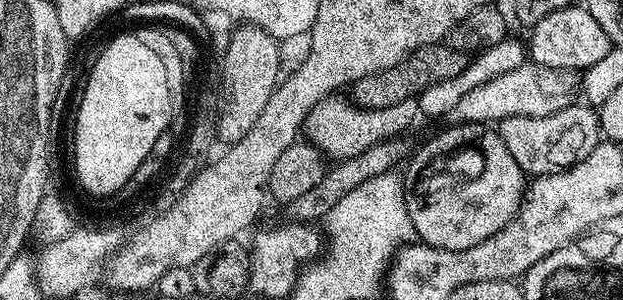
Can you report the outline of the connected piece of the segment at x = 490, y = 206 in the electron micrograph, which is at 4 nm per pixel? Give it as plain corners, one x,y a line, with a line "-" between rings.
481,123
454,126
433,136
416,155
414,152
410,156
409,163
415,167
435,167
450,151
475,150
483,158
479,172
460,183
439,183
435,191
425,188
423,203
408,202
407,212
416,236
430,247
473,249
473,245
481,245
481,241
493,237
493,233
501,230
519,212
525,198
525,173
517,161
513,161
509,149
505,149
505,141
501,141
498,130
485,129

